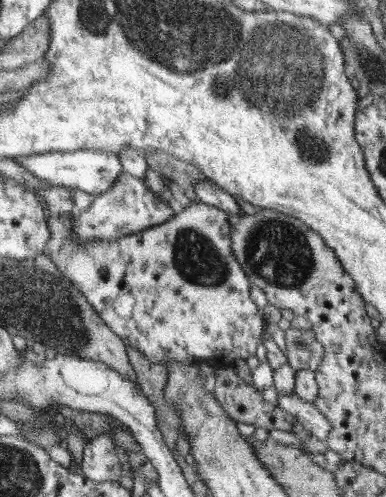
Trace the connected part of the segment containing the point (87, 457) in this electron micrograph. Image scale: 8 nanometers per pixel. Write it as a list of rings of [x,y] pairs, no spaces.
[[[104,432],[84,446],[80,472],[88,480],[117,481],[124,468],[116,452],[116,440],[112,440],[112,432]]]

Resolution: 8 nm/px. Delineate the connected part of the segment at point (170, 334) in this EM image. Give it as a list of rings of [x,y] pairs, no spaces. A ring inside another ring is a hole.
[[[195,200],[182,209],[178,209],[169,220],[163,224],[158,224],[146,230],[122,236],[118,240],[108,240],[108,242],[84,242],[80,244],[72,243],[70,240],[71,229],[73,225],[68,220],[60,220],[60,225],[55,225],[52,229],[52,238],[48,243],[45,254],[56,261],[56,268],[64,274],[83,293],[87,300],[95,307],[95,311],[103,318],[104,324],[117,333],[125,342],[134,348],[138,348],[146,359],[154,364],[170,364],[171,362],[180,362],[181,364],[193,364],[197,361],[209,361],[215,366],[233,365],[236,360],[247,360],[250,356],[256,354],[258,343],[260,343],[260,334],[264,330],[264,318],[258,312],[258,304],[250,298],[250,282],[248,275],[244,272],[243,265],[236,259],[232,252],[231,235],[232,225],[229,221],[229,214],[221,208],[206,204],[200,200]]]

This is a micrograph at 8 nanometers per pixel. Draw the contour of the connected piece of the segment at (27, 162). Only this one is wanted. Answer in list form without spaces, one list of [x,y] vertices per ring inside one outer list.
[[[101,151],[50,152],[38,156],[20,156],[14,160],[22,168],[26,168],[32,176],[52,187],[74,188],[93,195],[108,191],[122,173],[119,158]]]

